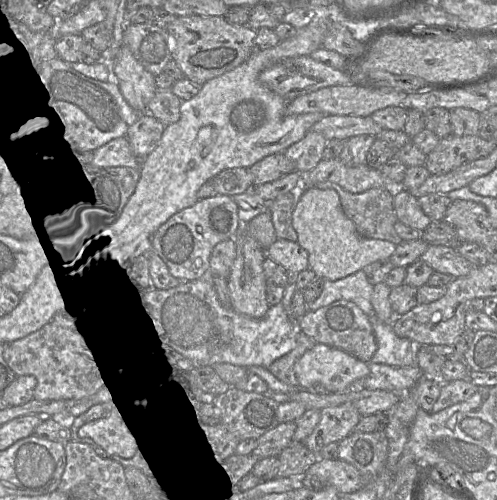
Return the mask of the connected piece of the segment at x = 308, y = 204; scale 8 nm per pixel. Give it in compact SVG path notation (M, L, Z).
M305 189L293 210L292 225L298 236L297 243L308 252L309 268L324 280L344 278L373 262L389 259L396 250L392 242L361 236L345 215L339 195L333 189Z

